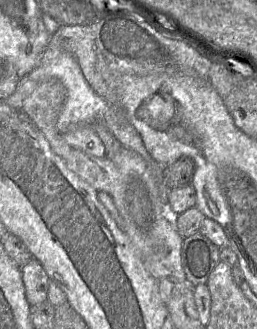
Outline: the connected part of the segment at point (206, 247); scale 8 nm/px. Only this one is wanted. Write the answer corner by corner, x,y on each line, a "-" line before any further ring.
199,231
184,238
181,259
185,277
193,286
207,282
220,262
220,248

